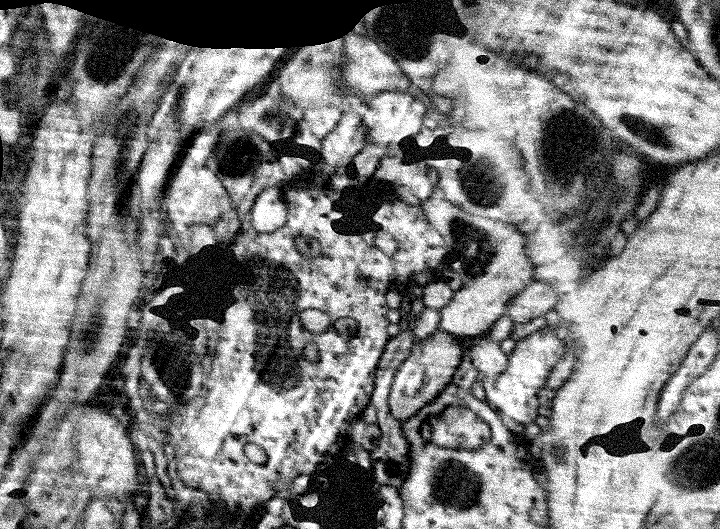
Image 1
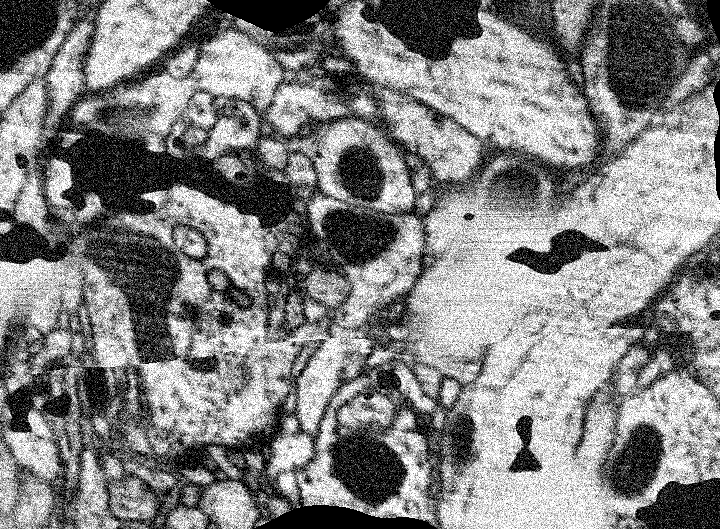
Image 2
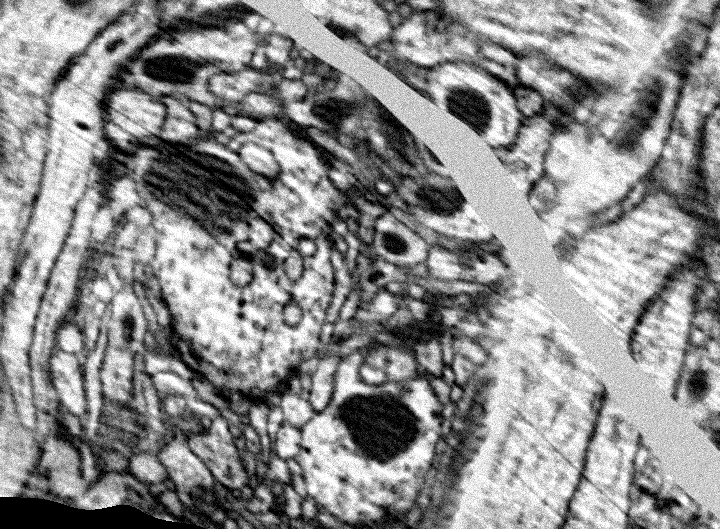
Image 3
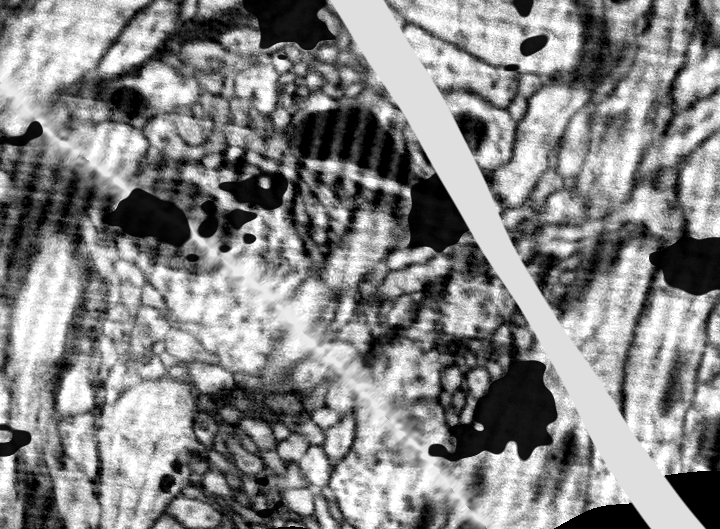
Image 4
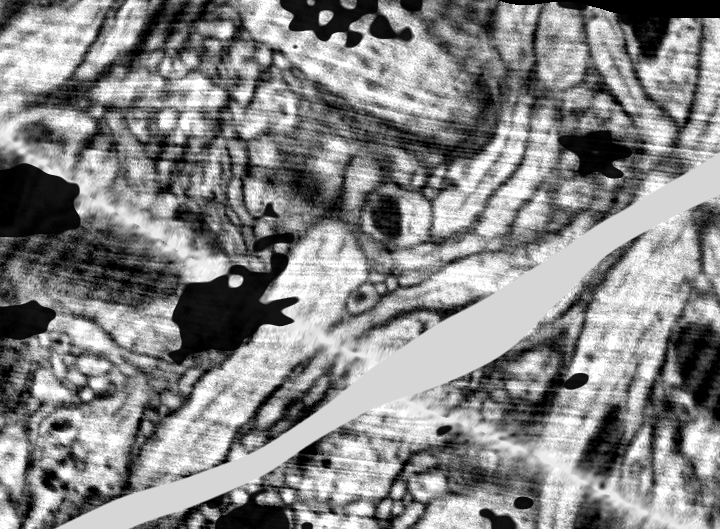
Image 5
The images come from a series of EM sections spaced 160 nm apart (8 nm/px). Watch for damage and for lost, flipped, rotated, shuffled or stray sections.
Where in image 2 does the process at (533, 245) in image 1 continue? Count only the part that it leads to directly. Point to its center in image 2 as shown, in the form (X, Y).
(443, 223)

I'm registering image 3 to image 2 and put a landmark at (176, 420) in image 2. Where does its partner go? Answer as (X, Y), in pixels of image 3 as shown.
(196, 370)

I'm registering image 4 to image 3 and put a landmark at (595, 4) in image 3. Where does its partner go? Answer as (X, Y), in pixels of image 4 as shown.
(573, 16)

